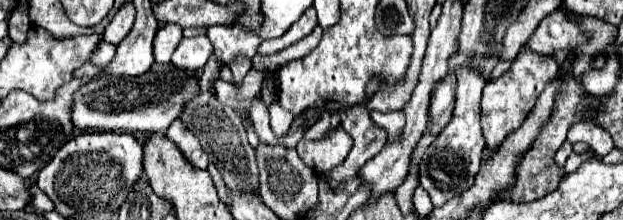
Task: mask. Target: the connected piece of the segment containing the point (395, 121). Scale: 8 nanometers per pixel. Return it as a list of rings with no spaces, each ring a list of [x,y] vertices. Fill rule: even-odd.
[[[372,111],[370,117],[372,117],[374,125],[384,127],[384,131],[388,131],[388,143],[400,141],[402,129],[406,125],[404,113],[380,113],[380,111]]]

